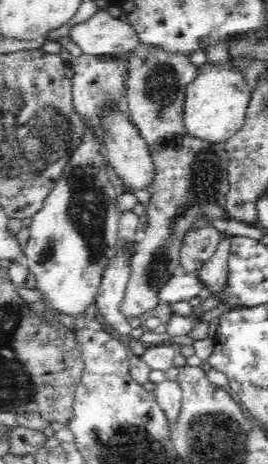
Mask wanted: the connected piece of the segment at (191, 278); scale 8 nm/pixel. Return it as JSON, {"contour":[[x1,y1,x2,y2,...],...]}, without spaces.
{"contour":[[179,272,165,281,164,287,157,292,158,303,178,303,178,301,190,300,198,297,201,289,208,289,208,284,200,280,197,273]]}

